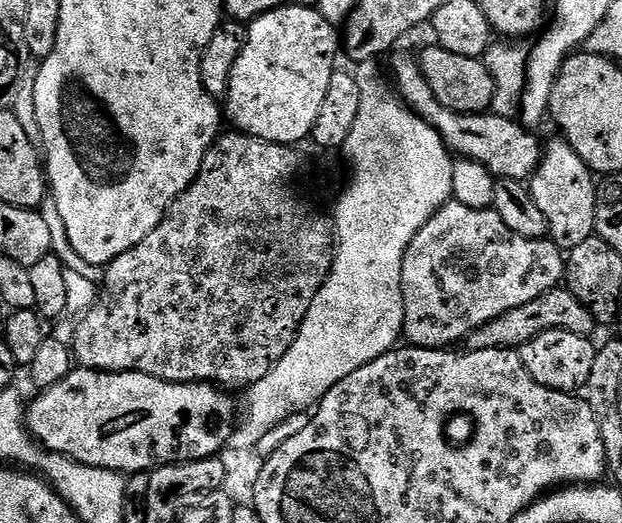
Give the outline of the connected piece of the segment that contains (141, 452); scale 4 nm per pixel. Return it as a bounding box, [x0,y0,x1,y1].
[25,368,235,475]

